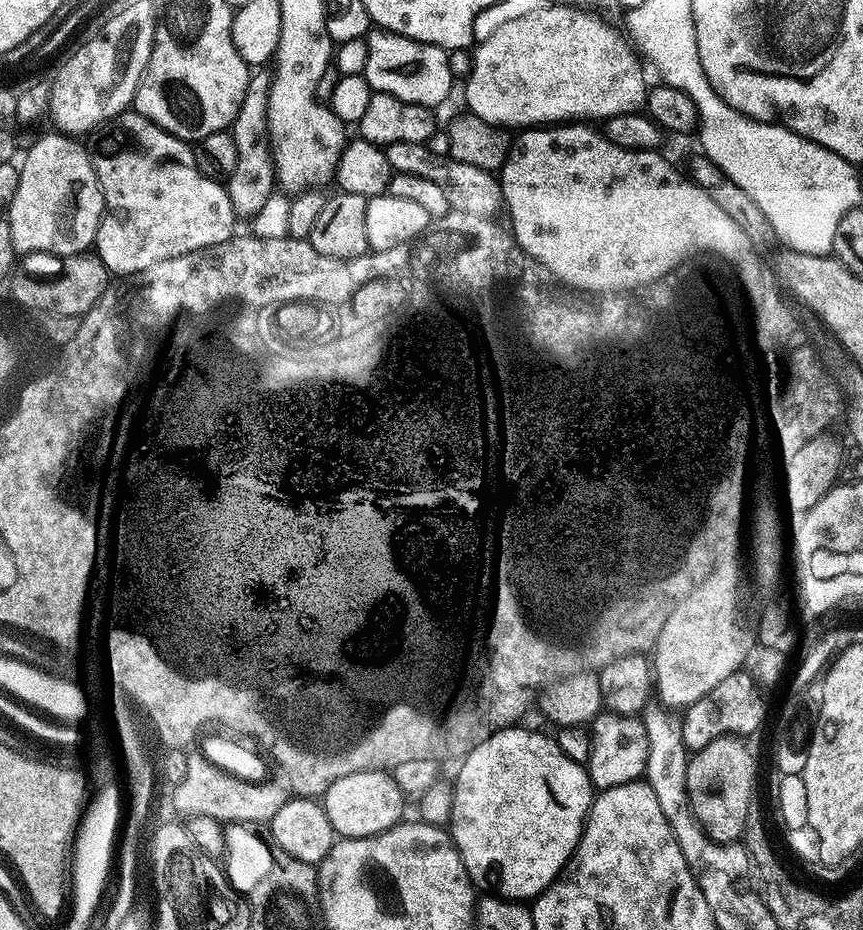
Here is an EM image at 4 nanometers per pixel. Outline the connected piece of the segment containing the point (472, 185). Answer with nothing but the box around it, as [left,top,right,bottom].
[384,142,502,216]

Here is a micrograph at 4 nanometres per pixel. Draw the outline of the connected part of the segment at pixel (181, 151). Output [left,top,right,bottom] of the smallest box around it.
[87,110,238,278]

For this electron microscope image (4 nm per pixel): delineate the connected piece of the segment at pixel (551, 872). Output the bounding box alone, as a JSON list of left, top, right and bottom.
[450,726,594,902]

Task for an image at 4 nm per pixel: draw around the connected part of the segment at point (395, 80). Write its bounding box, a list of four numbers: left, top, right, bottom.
[363,30,452,110]

